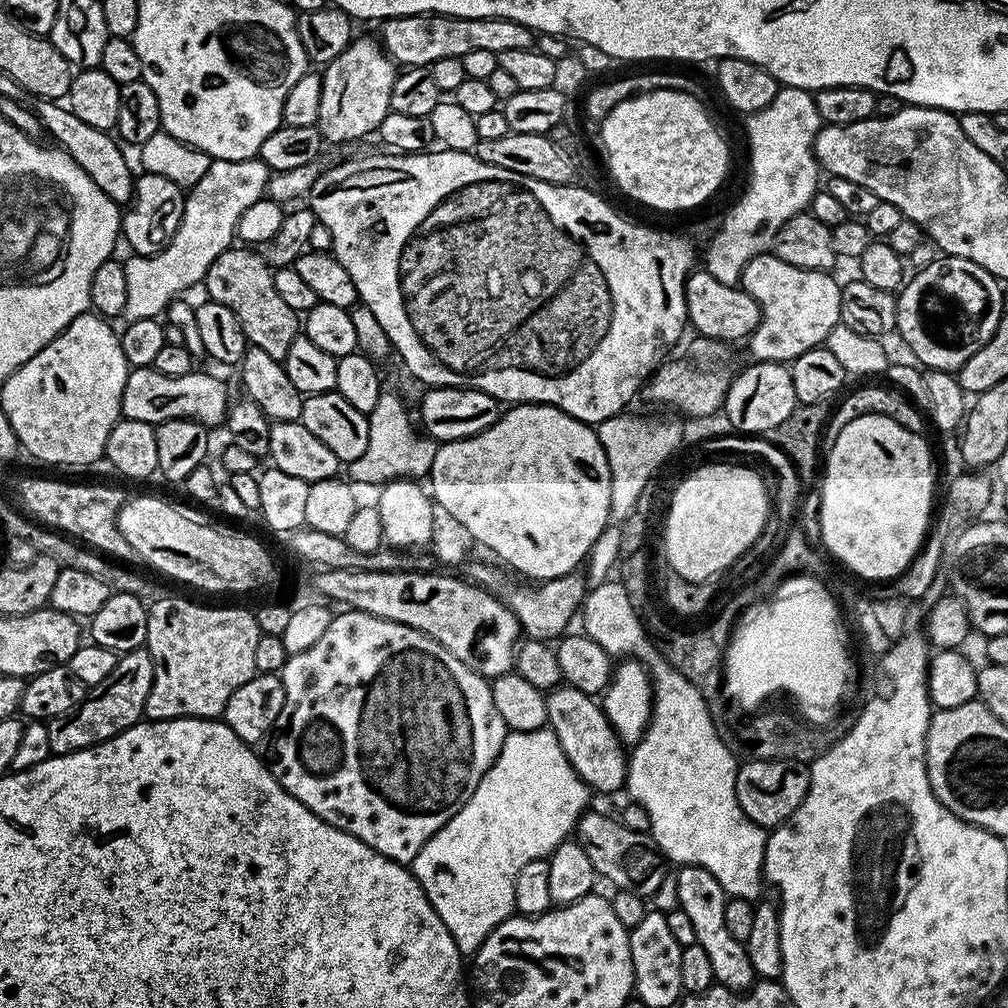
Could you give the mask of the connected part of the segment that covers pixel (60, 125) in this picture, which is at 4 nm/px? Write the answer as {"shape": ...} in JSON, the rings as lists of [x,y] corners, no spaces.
{"shape":[[[37,99],[34,111],[44,124],[45,133],[49,137],[52,135],[56,139],[53,141],[64,151],[69,152],[74,158],[74,162],[78,162],[78,166],[82,166],[82,170],[86,170],[86,174],[90,174],[90,182],[94,182],[94,186],[98,186],[98,190],[102,190],[102,194],[106,194],[106,198],[110,198],[117,206],[127,205],[131,201],[136,191],[134,171],[132,172],[131,166],[128,165],[128,160],[124,157],[123,152],[125,149],[118,143],[115,135],[82,122],[82,118],[78,118],[78,114],[74,114],[63,103],[54,100]]]}

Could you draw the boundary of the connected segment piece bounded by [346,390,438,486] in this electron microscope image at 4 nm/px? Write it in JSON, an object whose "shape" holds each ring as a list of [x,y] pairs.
{"shape":[[[388,390],[381,391],[378,406],[374,406],[374,410],[367,413],[367,418],[366,451],[362,454],[362,458],[358,458],[346,468],[346,472],[348,471],[353,476],[351,479],[357,485],[360,483],[383,486],[389,480],[424,478],[431,473],[438,447],[437,441],[421,434],[418,428],[418,433],[416,433],[416,428],[412,425],[412,420],[408,417],[403,402],[394,393]]]}

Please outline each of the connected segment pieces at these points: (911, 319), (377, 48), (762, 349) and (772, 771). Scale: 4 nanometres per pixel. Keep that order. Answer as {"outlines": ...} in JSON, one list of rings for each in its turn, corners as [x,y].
{"outlines":[[[[937,255],[937,260],[932,260],[916,277],[909,279],[900,289],[896,299],[896,327],[907,345],[918,356],[918,362],[925,369],[957,373],[960,367],[996,332],[996,327],[1002,314],[1002,306],[1006,303],[1006,296],[1002,289],[1001,281],[994,274],[990,274],[978,262],[970,262],[961,256]]],[[[353,39],[352,45],[323,69],[322,106],[318,108],[320,135],[329,145],[348,144],[377,131],[390,111],[390,94],[398,75],[397,65],[375,39]]],[[[765,254],[756,256],[744,267],[740,284],[758,302],[760,307],[760,325],[753,330],[746,347],[752,351],[751,359],[756,362],[791,362],[806,350],[821,347],[827,341],[830,330],[834,330],[840,321],[841,281],[832,277],[831,271],[819,272],[790,266],[781,256]]],[[[745,759],[736,769],[736,797],[742,810],[765,830],[783,824],[806,798],[809,771],[809,765],[799,760]]]]}

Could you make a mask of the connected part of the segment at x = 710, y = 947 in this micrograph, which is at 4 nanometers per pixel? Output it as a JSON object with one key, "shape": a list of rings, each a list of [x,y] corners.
{"shape":[[[684,866],[675,873],[676,903],[678,907],[690,918],[694,926],[696,943],[706,950],[710,957],[710,966],[714,970],[714,981],[717,985],[729,988],[731,992],[743,993],[752,987],[757,979],[754,966],[750,966],[748,949],[743,943],[735,940],[734,936],[726,928],[726,906],[722,886],[714,874],[710,874],[704,868]]]}

